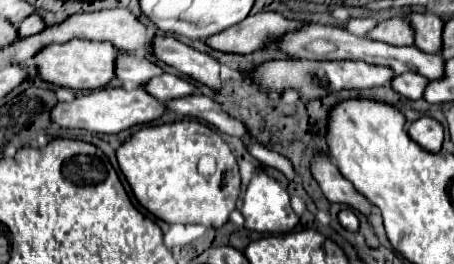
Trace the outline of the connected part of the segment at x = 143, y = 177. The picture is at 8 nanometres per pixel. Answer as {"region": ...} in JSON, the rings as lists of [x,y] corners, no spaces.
{"region":[[[199,121],[143,127],[117,149],[119,167],[137,201],[165,223],[199,223],[219,229],[239,197],[239,167],[217,131]]]}

